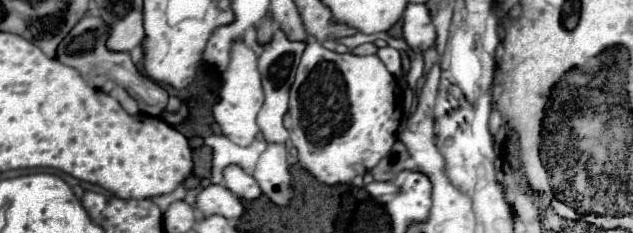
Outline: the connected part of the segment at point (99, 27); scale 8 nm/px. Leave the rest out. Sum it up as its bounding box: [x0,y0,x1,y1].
[58,16,166,100]

